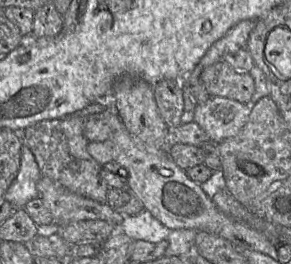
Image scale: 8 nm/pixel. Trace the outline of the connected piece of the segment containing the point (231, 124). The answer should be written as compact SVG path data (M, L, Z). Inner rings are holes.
M211 96L206 102L197 104L193 121L218 144L235 136L246 123L251 107L224 97Z

